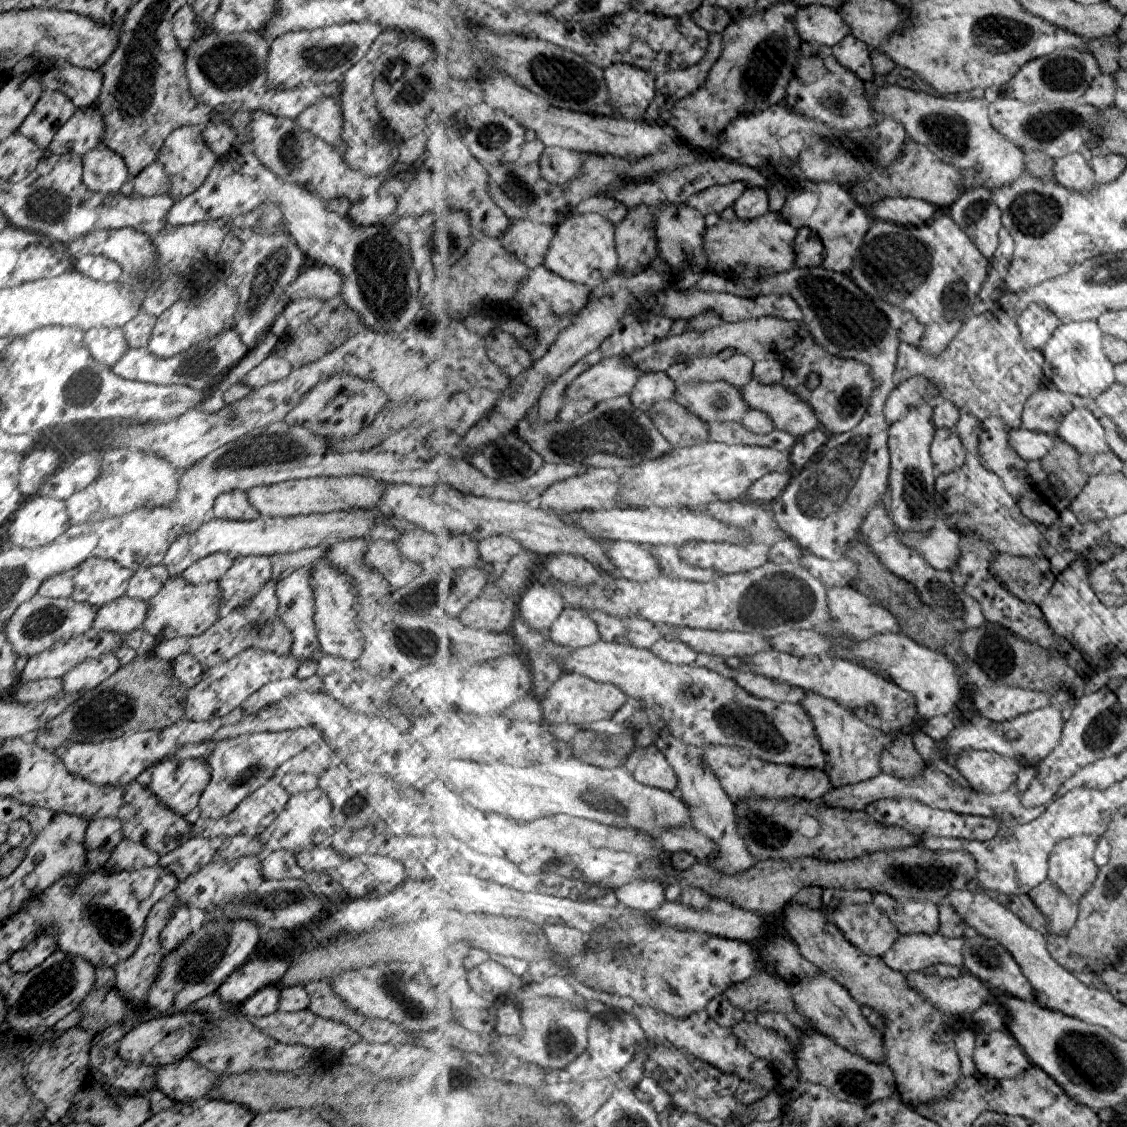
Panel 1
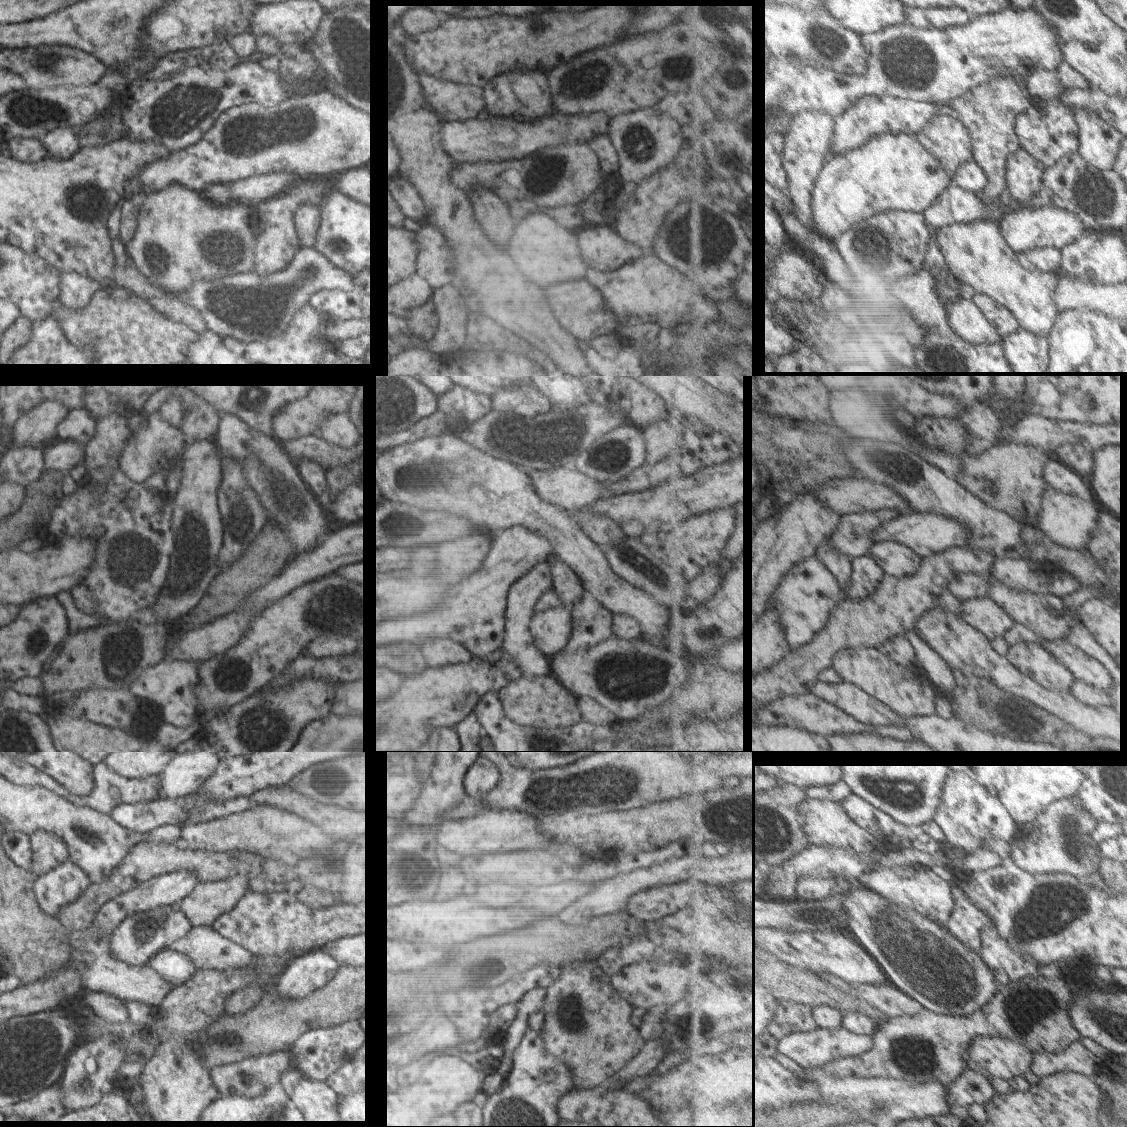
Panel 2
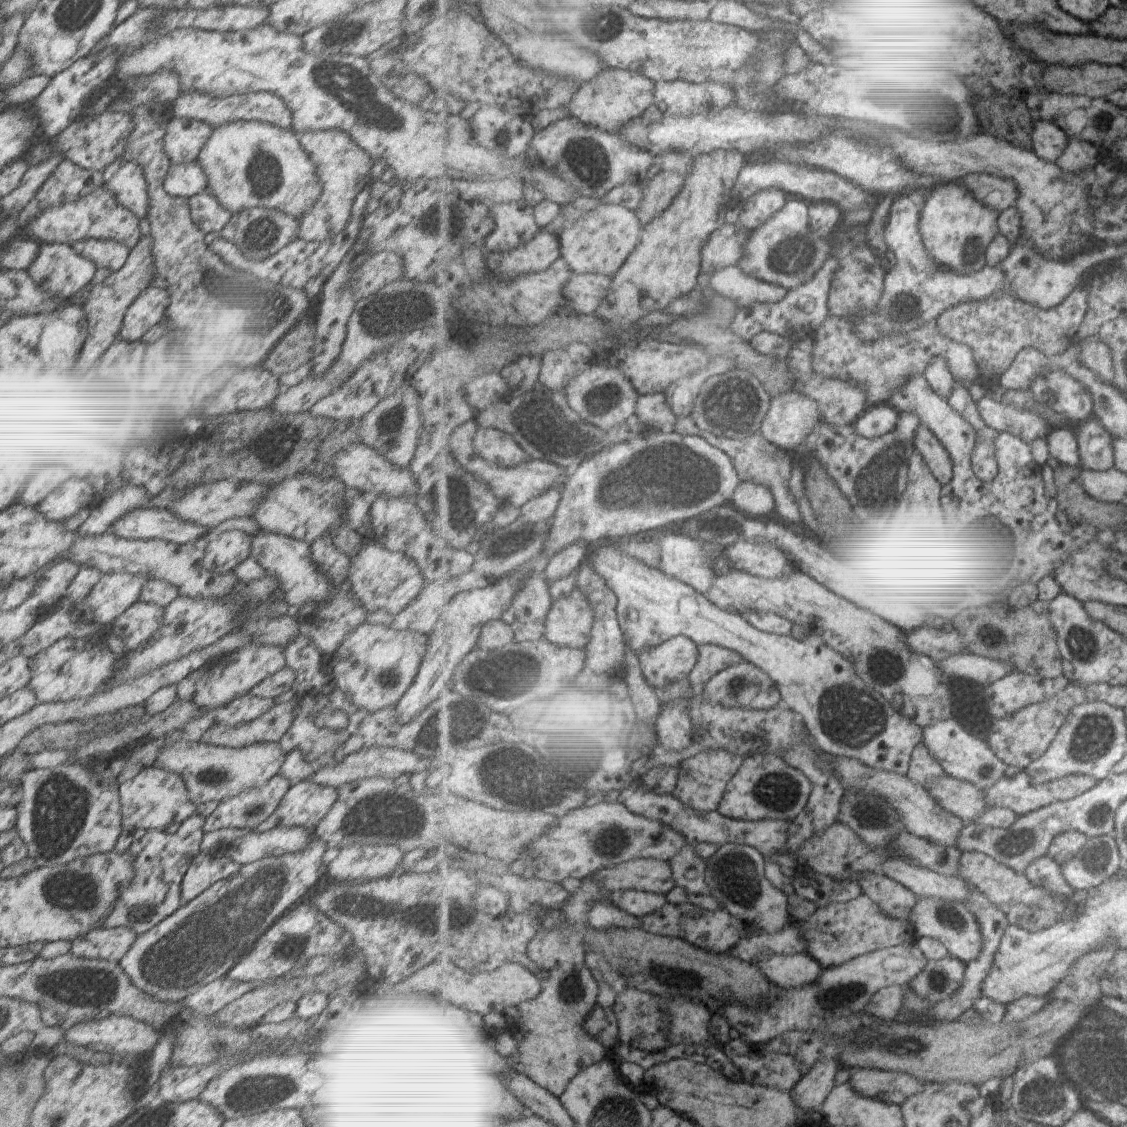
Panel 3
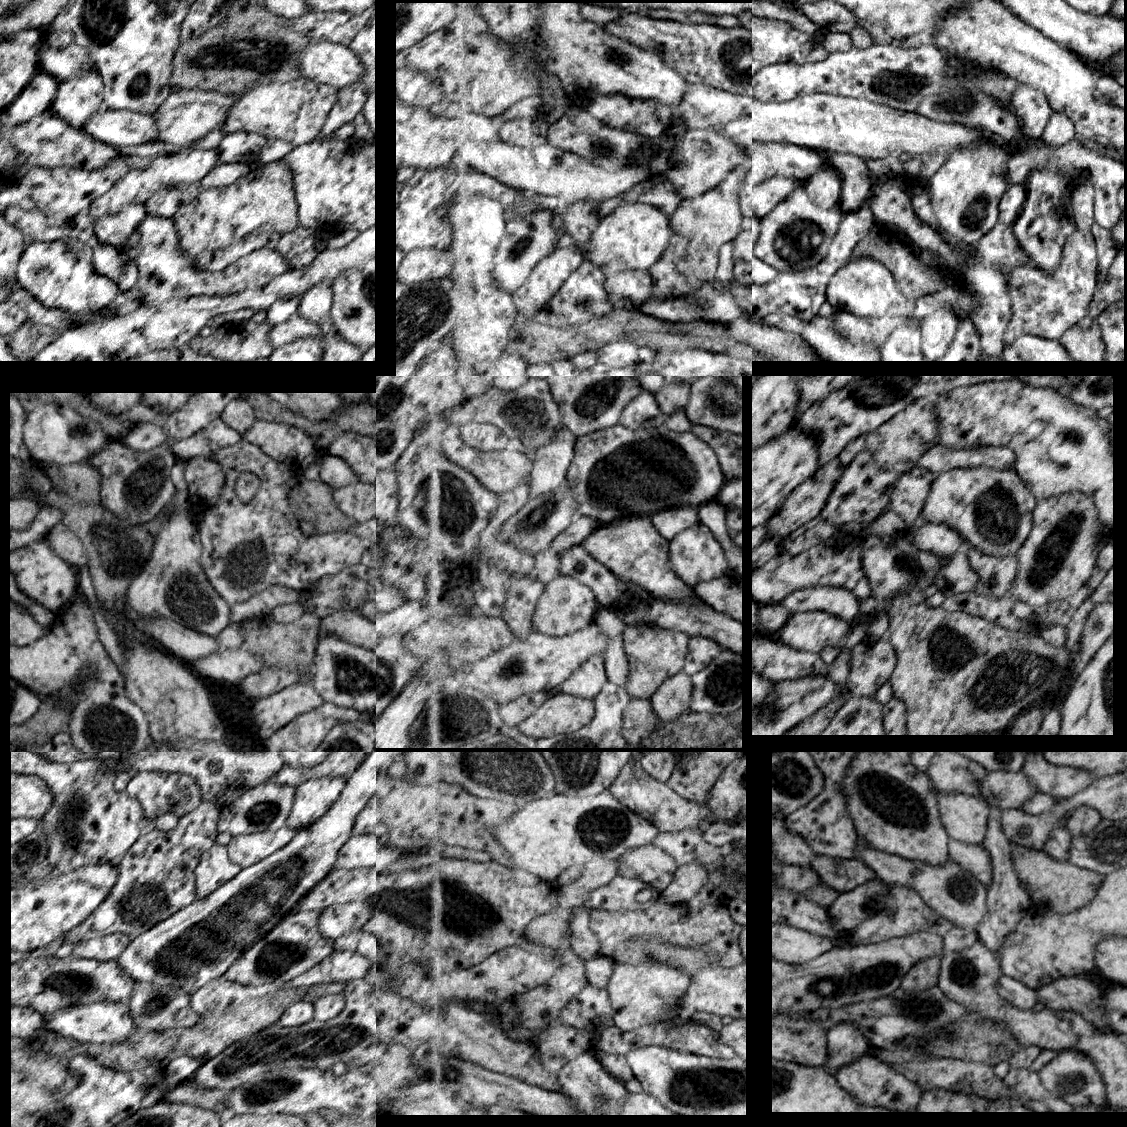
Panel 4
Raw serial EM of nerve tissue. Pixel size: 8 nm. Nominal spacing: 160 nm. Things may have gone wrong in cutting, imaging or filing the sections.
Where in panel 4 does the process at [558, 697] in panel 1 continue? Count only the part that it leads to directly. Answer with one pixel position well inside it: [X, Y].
[562, 714]

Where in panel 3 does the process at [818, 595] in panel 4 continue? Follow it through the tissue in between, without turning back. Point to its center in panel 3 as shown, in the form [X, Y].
[111, 255]

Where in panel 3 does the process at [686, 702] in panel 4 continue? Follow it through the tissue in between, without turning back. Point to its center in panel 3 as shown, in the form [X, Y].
[675, 730]

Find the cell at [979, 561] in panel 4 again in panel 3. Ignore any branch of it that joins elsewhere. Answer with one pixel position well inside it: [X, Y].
[258, 232]

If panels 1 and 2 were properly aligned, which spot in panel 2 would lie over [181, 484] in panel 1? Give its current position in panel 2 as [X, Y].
[938, 483]

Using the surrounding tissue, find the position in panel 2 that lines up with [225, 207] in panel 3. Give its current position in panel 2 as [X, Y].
[914, 203]

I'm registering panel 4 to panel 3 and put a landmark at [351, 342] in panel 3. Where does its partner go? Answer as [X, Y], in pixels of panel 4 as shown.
[1088, 701]

